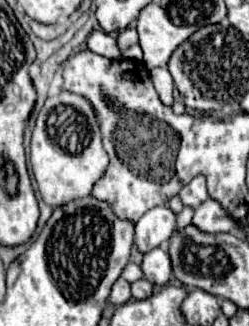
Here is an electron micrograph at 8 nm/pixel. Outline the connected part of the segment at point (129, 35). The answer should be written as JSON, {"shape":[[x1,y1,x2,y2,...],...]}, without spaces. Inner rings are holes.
{"shape":[[125,29,125,31,121,31,119,37,117,37,117,47,119,47,121,53,123,53,125,49,129,49,131,45,135,45,135,43,137,43,135,29]]}

